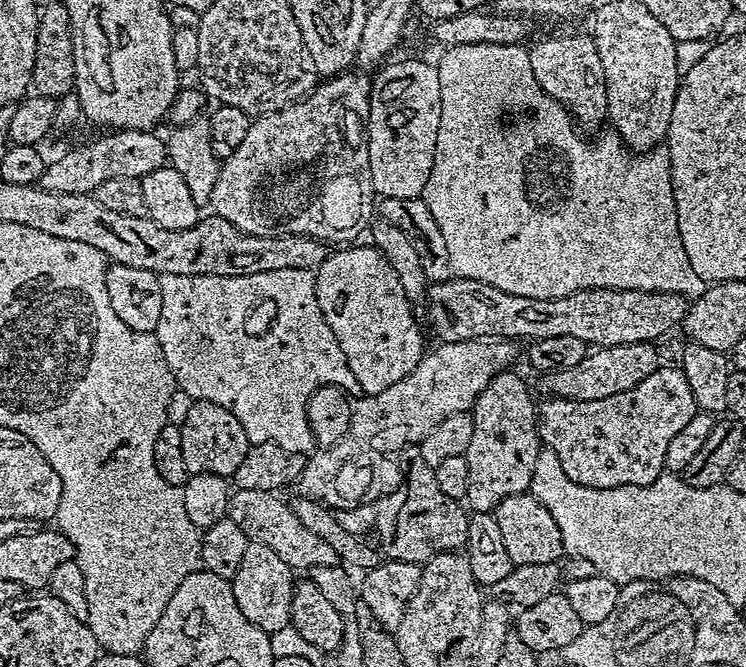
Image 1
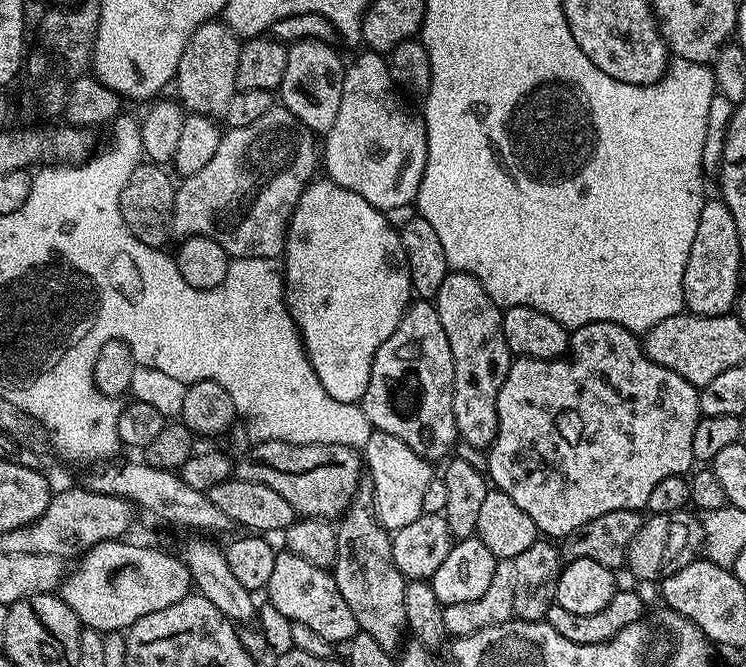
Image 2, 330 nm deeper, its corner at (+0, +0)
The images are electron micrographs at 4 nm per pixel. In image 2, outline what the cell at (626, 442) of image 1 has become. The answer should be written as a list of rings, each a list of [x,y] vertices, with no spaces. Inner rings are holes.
[[[594,322],[571,333],[568,351],[557,360],[539,360],[525,356],[513,359],[506,374],[506,382],[502,382],[502,390],[498,390],[498,430],[494,442],[486,450],[488,456],[486,476],[502,494],[510,494],[510,499],[521,510],[526,510],[530,518],[534,518],[537,533],[548,538],[563,538],[578,530],[578,526],[586,526],[586,522],[594,522],[594,518],[610,514],[610,510],[643,509],[654,486],[658,486],[662,478],[685,475],[694,464],[692,443],[700,417],[698,389],[690,382],[686,382],[686,378],[674,374],[674,370],[666,370],[666,366],[658,366],[658,362],[651,360],[644,352],[644,345],[639,335],[614,322]]]

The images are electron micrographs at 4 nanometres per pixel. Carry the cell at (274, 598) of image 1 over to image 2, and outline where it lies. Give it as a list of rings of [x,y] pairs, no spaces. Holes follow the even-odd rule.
[[[284,550],[277,555],[266,595],[267,603],[272,604],[278,614],[282,614],[293,624],[310,626],[310,630],[322,634],[322,638],[326,638],[334,646],[343,645],[358,631],[354,613],[346,604],[346,598],[338,594],[336,579],[332,577],[331,571],[310,566],[310,562],[298,558],[293,552]]]

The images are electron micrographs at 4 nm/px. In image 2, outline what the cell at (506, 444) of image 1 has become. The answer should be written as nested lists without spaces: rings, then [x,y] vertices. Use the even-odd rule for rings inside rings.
[[[455,270],[449,271],[448,276],[442,278],[442,290],[438,290],[434,303],[438,310],[438,318],[442,321],[442,330],[446,330],[446,338],[450,338],[450,354],[454,358],[454,422],[459,439],[465,440],[472,448],[487,450],[494,442],[498,430],[498,390],[502,390],[502,382],[506,382],[506,374],[514,359],[512,351],[506,346],[506,338],[502,334],[502,310],[492,301],[490,294],[486,294],[486,290],[478,278],[468,272],[457,272]]]

